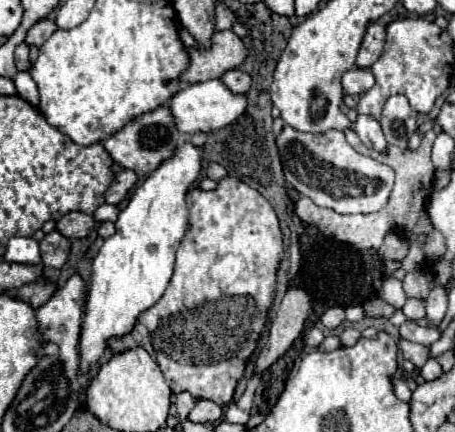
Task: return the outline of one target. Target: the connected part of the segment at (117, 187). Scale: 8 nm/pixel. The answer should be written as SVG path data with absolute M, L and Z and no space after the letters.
M133 170L119 172L115 176L111 188L107 190L107 196L105 196L107 204L121 204L121 202L125 202L127 194L135 188L135 184L137 184L137 174Z

